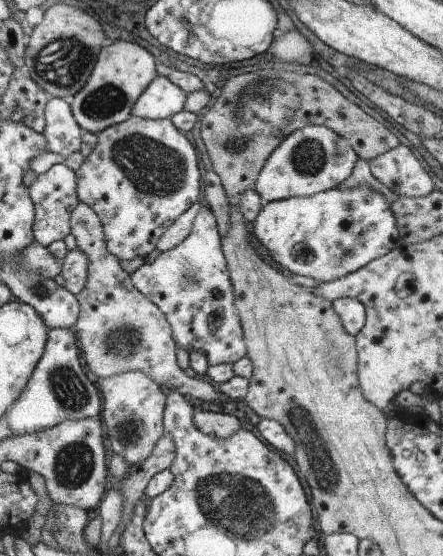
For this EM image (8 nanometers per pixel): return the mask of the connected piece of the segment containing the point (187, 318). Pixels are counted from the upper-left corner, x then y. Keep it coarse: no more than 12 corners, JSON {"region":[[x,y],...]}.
{"region":[[217,222],[130,274],[178,347],[246,357]]}

